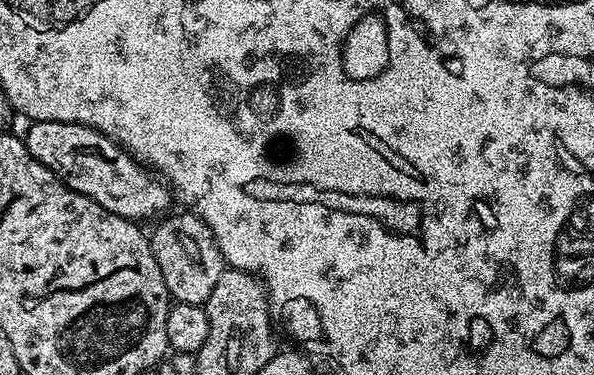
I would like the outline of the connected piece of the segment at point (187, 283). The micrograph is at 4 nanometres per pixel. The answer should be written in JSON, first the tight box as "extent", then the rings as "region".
{"extent":[148,211,224,305],"region":[[[193,211],[183,213],[183,216],[167,215],[158,222],[163,224],[156,225],[154,233],[151,231],[148,236],[150,249],[156,258],[156,266],[160,266],[160,274],[164,274],[164,286],[168,286],[171,297],[180,304],[205,305],[208,294],[212,294],[224,271],[224,261],[208,225]]]}

